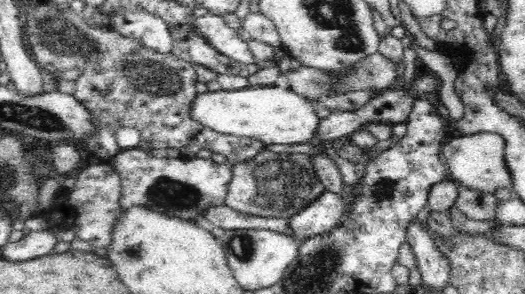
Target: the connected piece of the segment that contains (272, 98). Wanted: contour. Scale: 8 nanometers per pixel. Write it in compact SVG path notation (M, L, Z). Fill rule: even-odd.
M255 85L239 91L221 90L199 94L194 101L193 117L203 126L207 126L215 132L254 138L260 140L265 145L287 144L287 146L293 146L293 144L313 144L315 142L315 130L319 128L319 121L321 120L317 116L317 109L310 101L307 101L290 89L283 90L283 88L279 88L276 85Z

